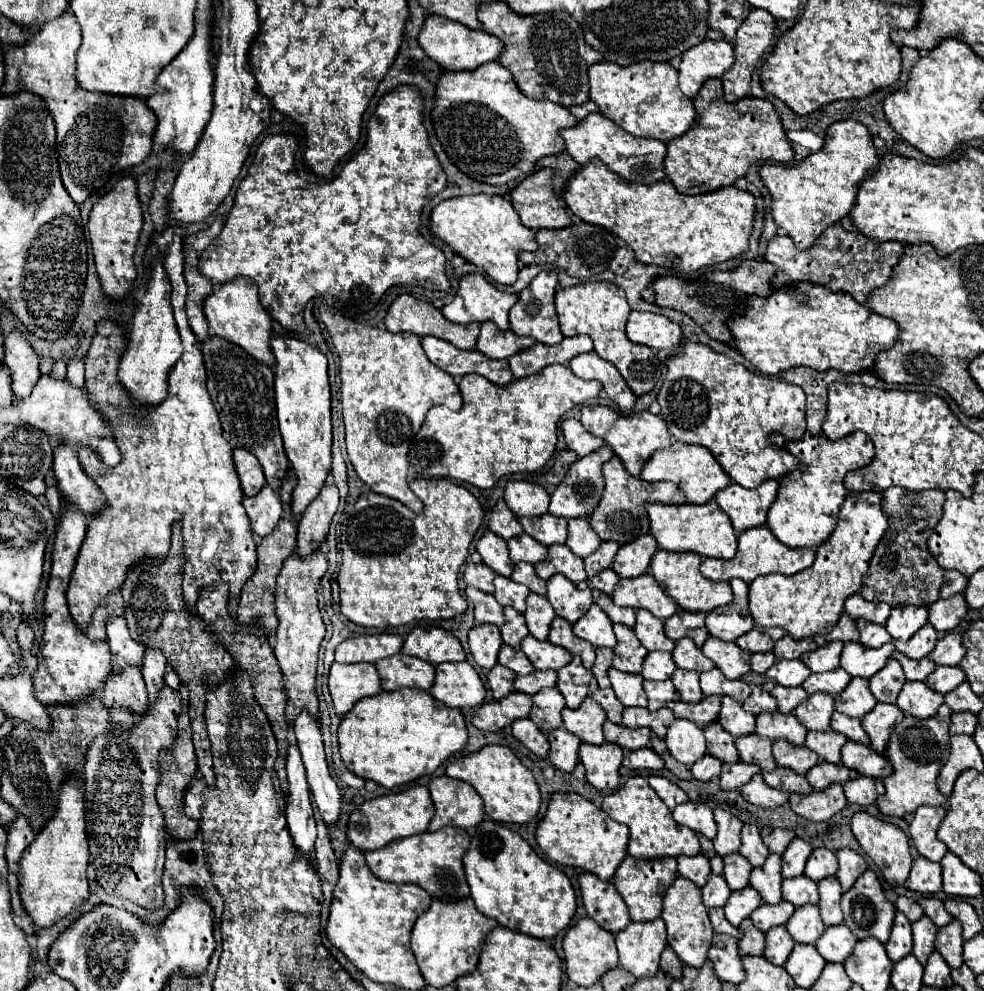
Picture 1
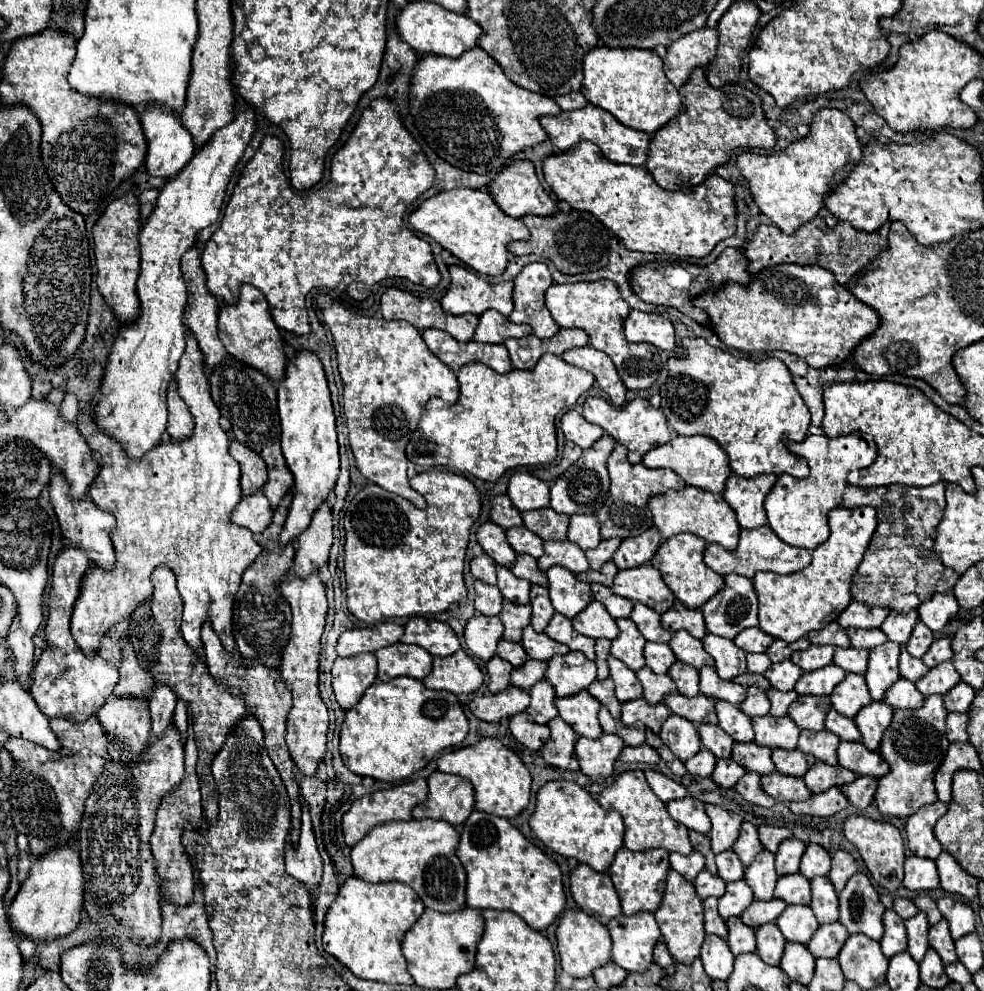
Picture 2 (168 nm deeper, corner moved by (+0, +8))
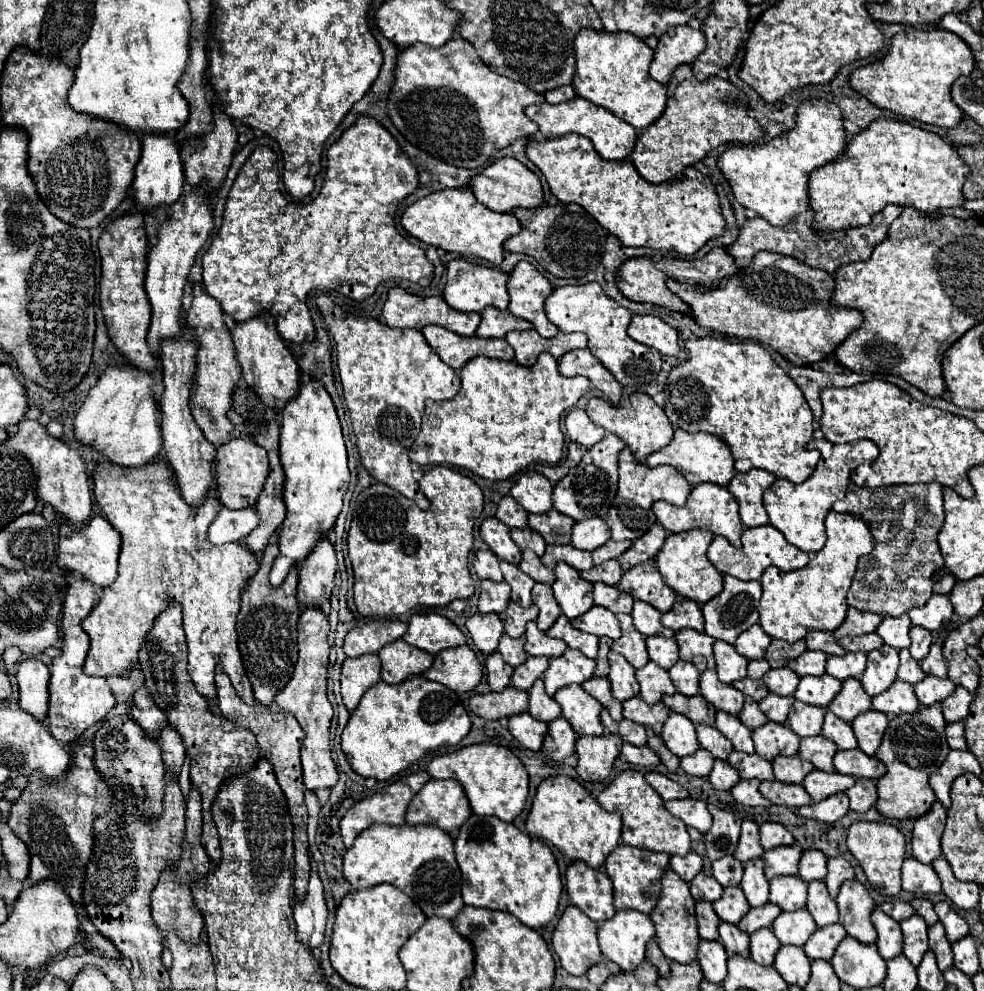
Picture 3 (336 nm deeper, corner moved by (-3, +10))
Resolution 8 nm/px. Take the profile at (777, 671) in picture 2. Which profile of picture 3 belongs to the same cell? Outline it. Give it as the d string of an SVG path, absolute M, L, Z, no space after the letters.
M781 667L781 669L771 669L767 675L763 675L763 683L771 693L789 697L795 693L799 685L799 677L789 667Z

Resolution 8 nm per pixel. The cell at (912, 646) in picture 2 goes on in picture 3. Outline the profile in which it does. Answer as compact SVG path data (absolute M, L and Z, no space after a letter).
M913 627L909 631L909 637L911 637L911 647L909 647L911 657L915 661L921 661L929 653L929 645L931 645L933 637L931 637L931 633L927 629L921 629L921 627Z

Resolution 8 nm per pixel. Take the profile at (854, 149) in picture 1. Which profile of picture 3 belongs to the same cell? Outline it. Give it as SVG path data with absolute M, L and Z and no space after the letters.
M807 99L797 107L795 115L795 127L791 131L761 145L731 145L717 159L717 167L729 181L733 197L745 209L753 209L759 217L779 227L809 209L807 177L813 169L841 155L847 145L843 117L835 103Z

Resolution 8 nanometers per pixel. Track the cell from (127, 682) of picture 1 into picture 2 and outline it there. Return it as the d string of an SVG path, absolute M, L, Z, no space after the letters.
M108 697L104 707L96 715L108 735L128 745L128 749L140 757L150 741L150 711L144 699L120 699Z

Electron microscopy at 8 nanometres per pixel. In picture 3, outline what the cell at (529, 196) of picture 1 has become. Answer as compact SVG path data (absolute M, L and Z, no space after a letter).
M513 157L497 159L489 167L485 167L483 173L473 175L469 189L473 191L473 195L485 207L489 207L493 211L501 211L501 213L507 213L507 211L511 211L515 207L533 209L533 207L539 207L541 201L543 201L543 189L541 189L539 177L533 171L529 171L523 163L519 163L517 159L513 159Z

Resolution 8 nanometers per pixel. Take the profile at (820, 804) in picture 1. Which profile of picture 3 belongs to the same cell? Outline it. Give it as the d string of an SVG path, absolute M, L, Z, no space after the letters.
M837 793L833 797L827 797L825 801L793 809L793 813L799 815L799 817L813 819L813 821L819 821L819 823L829 823L829 825L839 821L847 811L849 811L849 799L847 799L845 793Z

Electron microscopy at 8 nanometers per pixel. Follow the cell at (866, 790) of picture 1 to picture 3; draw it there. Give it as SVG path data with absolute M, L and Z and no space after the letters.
M857 779L857 783L845 791L845 795L851 801L851 809L857 813L865 813L869 811L875 801L877 801L877 789L875 783L869 779Z

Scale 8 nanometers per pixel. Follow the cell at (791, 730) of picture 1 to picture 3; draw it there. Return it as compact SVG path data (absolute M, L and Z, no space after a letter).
M765 723L761 729L753 731L755 753L767 761L773 761L779 755L797 755L799 737L787 727L779 723Z

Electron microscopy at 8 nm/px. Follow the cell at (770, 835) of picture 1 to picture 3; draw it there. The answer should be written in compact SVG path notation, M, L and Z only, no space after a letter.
M763 823L761 825L761 847L765 851L775 849L779 845L793 845L793 835L779 823Z

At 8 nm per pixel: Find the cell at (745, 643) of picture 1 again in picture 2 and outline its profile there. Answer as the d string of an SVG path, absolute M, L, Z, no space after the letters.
M750 627L748 631L740 631L740 635L736 635L736 639L734 639L734 643L738 647L742 647L746 653L764 653L772 645L772 641L774 641L774 637L760 631L758 627Z

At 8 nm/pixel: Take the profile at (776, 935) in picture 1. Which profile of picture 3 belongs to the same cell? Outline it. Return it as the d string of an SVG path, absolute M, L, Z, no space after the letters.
M759 929L759 931L755 931L751 935L751 943L749 945L753 945L751 947L753 961L759 963L759 965L767 965L767 967L773 965L775 953L781 947L779 939L773 935L771 929Z

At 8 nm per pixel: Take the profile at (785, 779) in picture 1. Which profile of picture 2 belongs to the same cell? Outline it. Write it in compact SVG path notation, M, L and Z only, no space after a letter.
M778 771L762 775L762 789L776 801L804 801L812 795L804 779L792 779L792 775L780 775Z

